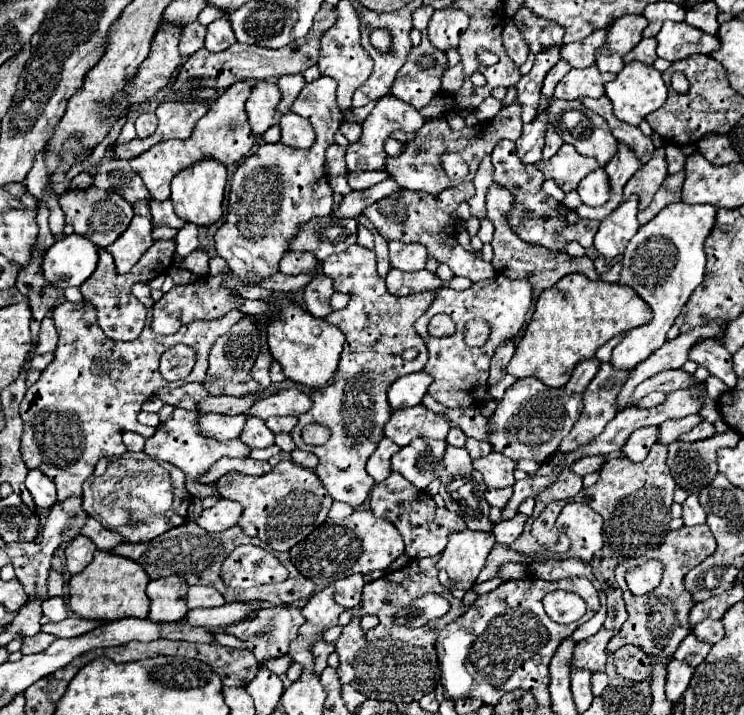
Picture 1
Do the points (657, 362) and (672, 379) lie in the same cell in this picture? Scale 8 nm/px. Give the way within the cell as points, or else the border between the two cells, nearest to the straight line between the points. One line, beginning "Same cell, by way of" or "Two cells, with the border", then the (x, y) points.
Two cells, with the border (629, 405), (632, 394), (635, 392), (638, 384), (644, 383), (644, 380), (664, 370), (683, 368)

